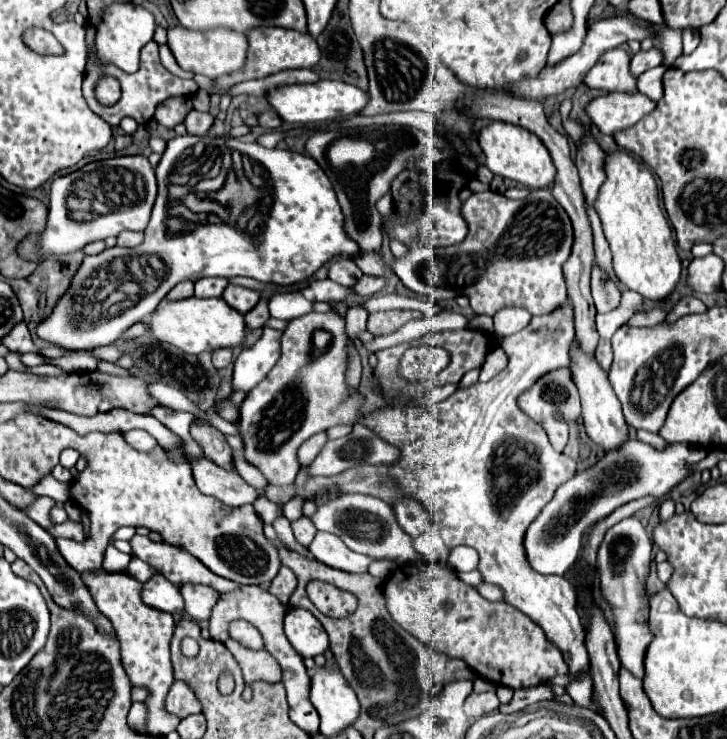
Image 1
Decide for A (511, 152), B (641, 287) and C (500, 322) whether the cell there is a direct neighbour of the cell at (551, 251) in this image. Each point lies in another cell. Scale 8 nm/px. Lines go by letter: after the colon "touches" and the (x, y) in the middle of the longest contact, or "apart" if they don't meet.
A: touches (540, 187)
B: apart
C: touches (517, 307)

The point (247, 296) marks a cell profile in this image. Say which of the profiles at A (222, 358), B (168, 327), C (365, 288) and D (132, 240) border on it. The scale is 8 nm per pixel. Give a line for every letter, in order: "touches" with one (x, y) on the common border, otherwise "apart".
A: apart
B: touches (231, 306)
C: apart
D: apart

